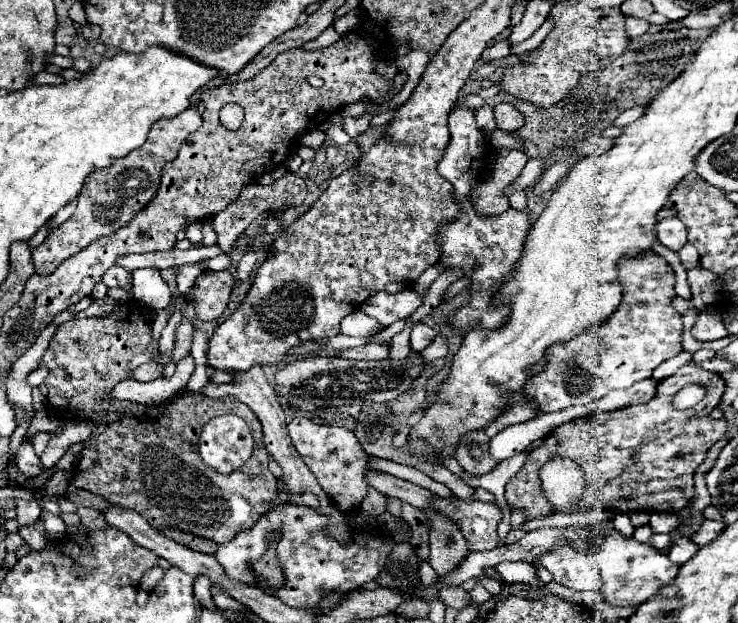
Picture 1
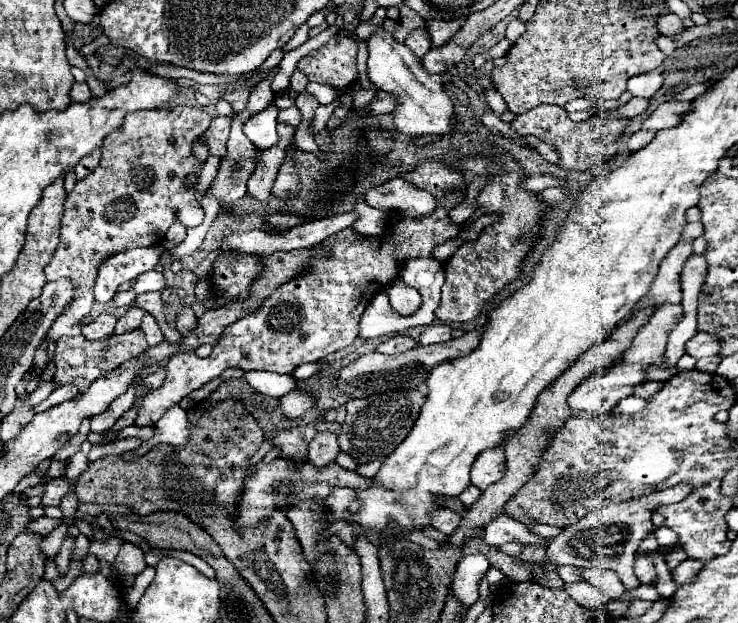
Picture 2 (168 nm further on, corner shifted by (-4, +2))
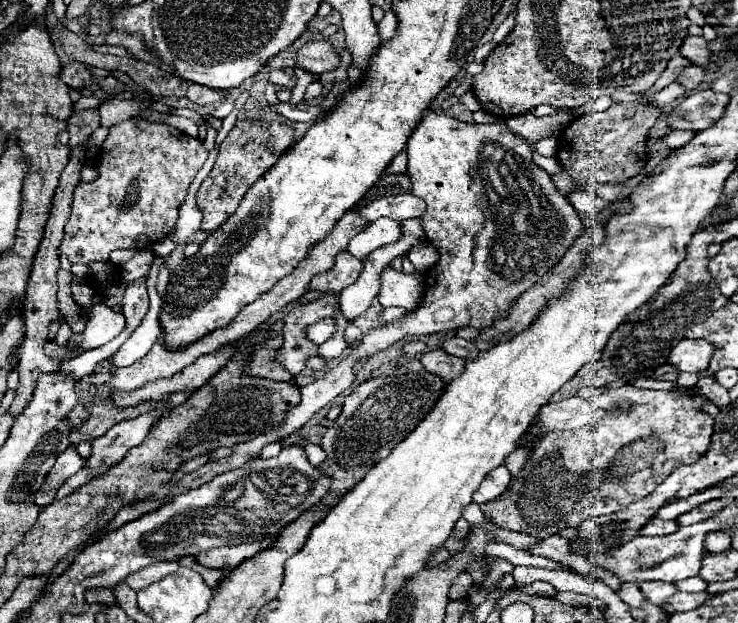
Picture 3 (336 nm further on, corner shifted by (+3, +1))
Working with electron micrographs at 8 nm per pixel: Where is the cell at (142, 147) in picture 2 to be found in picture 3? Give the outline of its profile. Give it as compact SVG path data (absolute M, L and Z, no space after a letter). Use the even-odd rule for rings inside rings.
M131 117L113 125L101 147L97 179L91 183L81 181L73 191L71 215L67 219L63 241L57 253L65 255L71 265L87 265L93 261L107 261L111 251L115 249L141 249L139 245L147 245L167 237L173 231L179 207L187 197L189 185L193 183L207 157L209 153L199 139L193 139L167 123L151 123L145 117Z

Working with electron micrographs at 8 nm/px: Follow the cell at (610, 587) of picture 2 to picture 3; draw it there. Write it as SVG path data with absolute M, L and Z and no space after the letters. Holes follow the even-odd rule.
M621 583L621 587L615 591L617 595L619 595L619 599L625 603L625 605L629 605L629 607L641 607L643 603L643 593L641 593L641 589L639 587L633 587L633 583Z

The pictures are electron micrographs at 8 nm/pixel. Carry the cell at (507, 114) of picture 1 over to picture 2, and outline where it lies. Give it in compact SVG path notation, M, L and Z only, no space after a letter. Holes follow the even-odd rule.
M538 106L534 110L528 110L522 116L516 116L516 120L510 124L518 134L522 136L536 136L548 144L554 144L560 152L560 166L574 172L590 172L592 168L600 166L602 162L608 162L620 152L620 146L616 144L618 136L626 132L628 118L622 118L618 110L612 112L600 112L588 122L572 122L564 108L560 106Z

